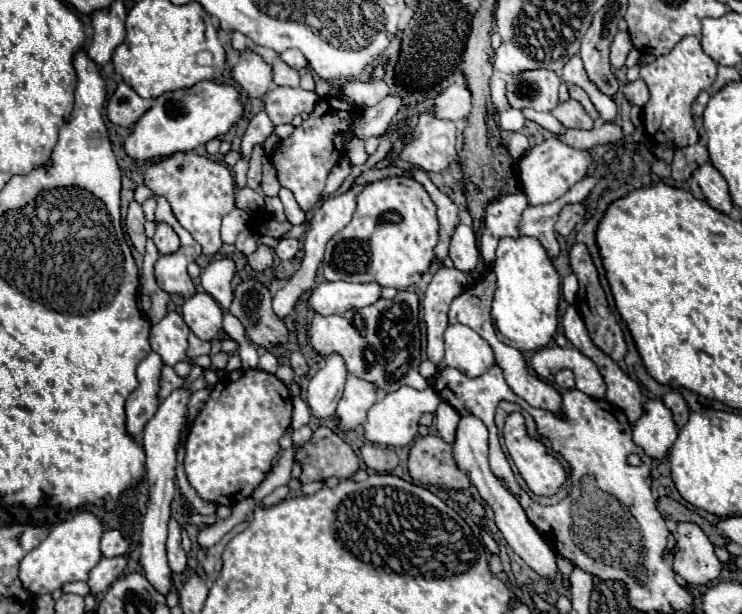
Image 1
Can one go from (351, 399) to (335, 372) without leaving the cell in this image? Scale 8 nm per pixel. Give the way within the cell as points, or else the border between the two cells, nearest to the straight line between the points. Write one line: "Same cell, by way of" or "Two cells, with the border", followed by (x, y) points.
Two cells, with the border (335, 414), (339, 400), (341, 400), (342, 391), (344, 391), (344, 385), (348, 374)

